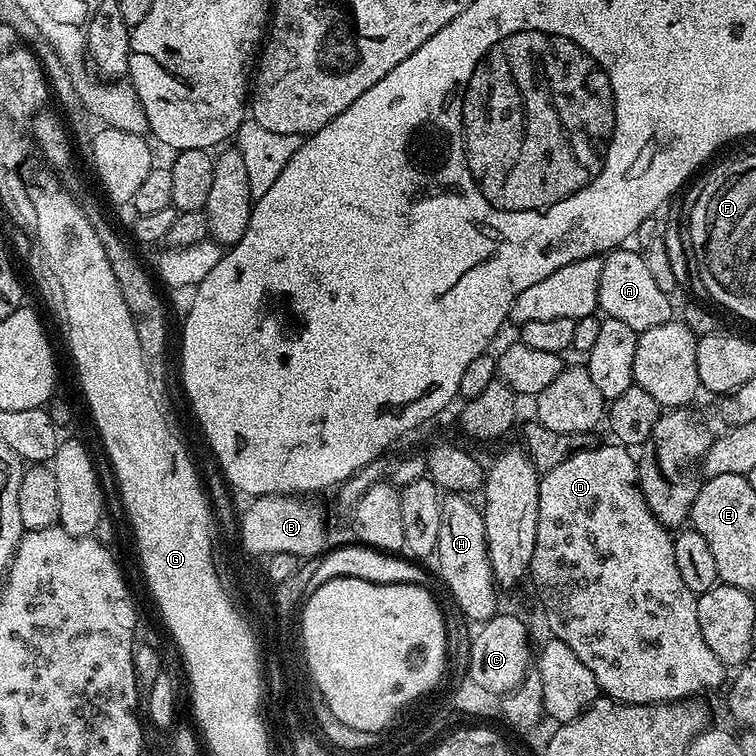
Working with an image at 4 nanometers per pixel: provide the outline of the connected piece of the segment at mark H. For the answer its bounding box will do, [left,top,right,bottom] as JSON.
[434,494,497,622]

